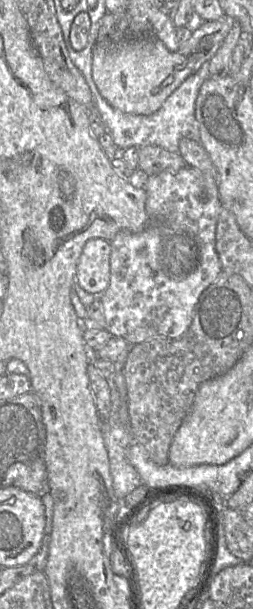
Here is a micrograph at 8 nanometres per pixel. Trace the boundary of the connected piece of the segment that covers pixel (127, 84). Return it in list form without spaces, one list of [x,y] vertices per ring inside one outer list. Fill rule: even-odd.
[[[227,17],[203,22],[176,52],[169,51],[154,34],[97,40],[92,54],[93,81],[113,108],[126,114],[151,115],[188,77],[215,56],[233,22]]]

